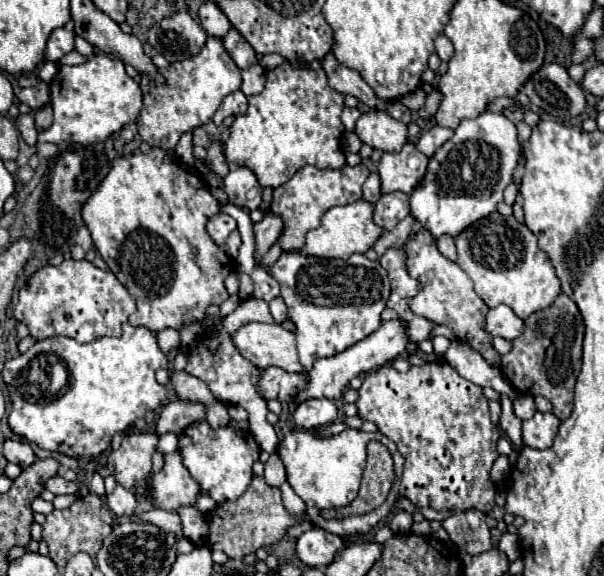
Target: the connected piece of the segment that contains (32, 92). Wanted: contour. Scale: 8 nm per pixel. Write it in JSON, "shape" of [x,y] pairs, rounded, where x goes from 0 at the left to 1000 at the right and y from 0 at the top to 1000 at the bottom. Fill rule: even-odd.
{"shape":[[[65,141],[58,151],[45,151],[45,155],[35,155],[28,172],[35,179],[45,179],[51,189],[65,189],[71,182],[81,179],[81,148]]]}

